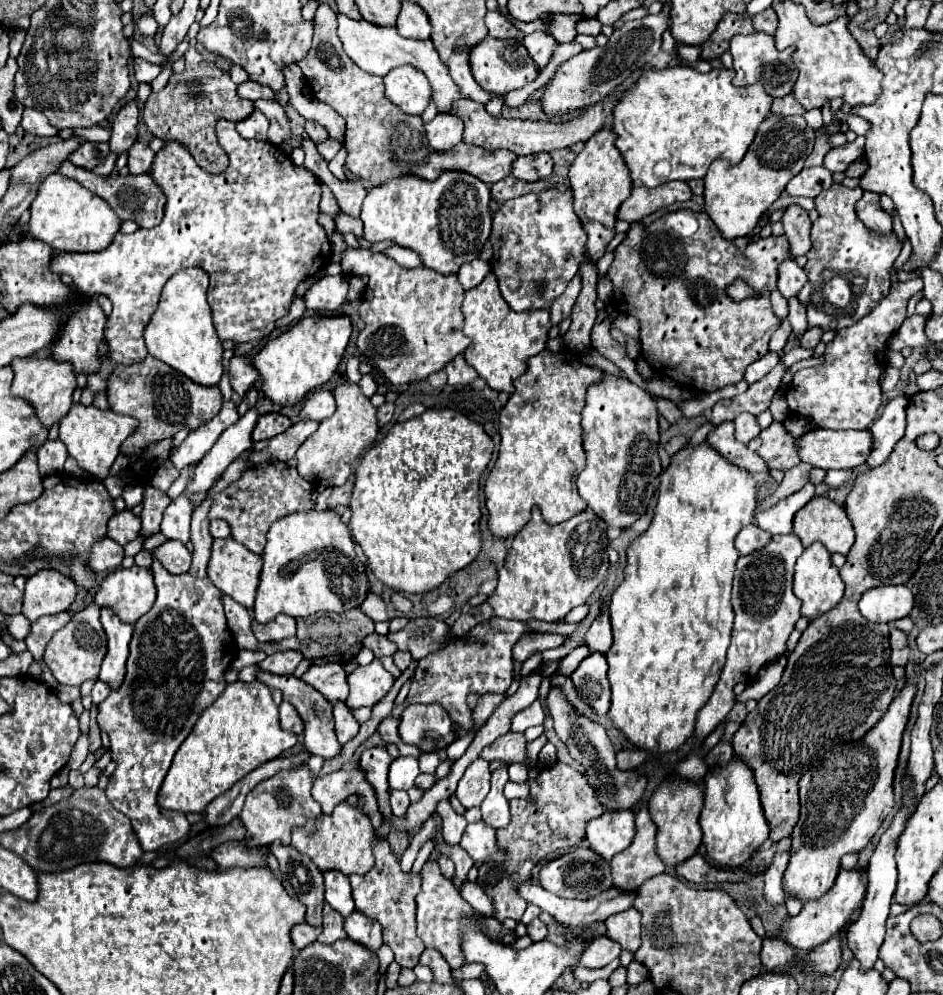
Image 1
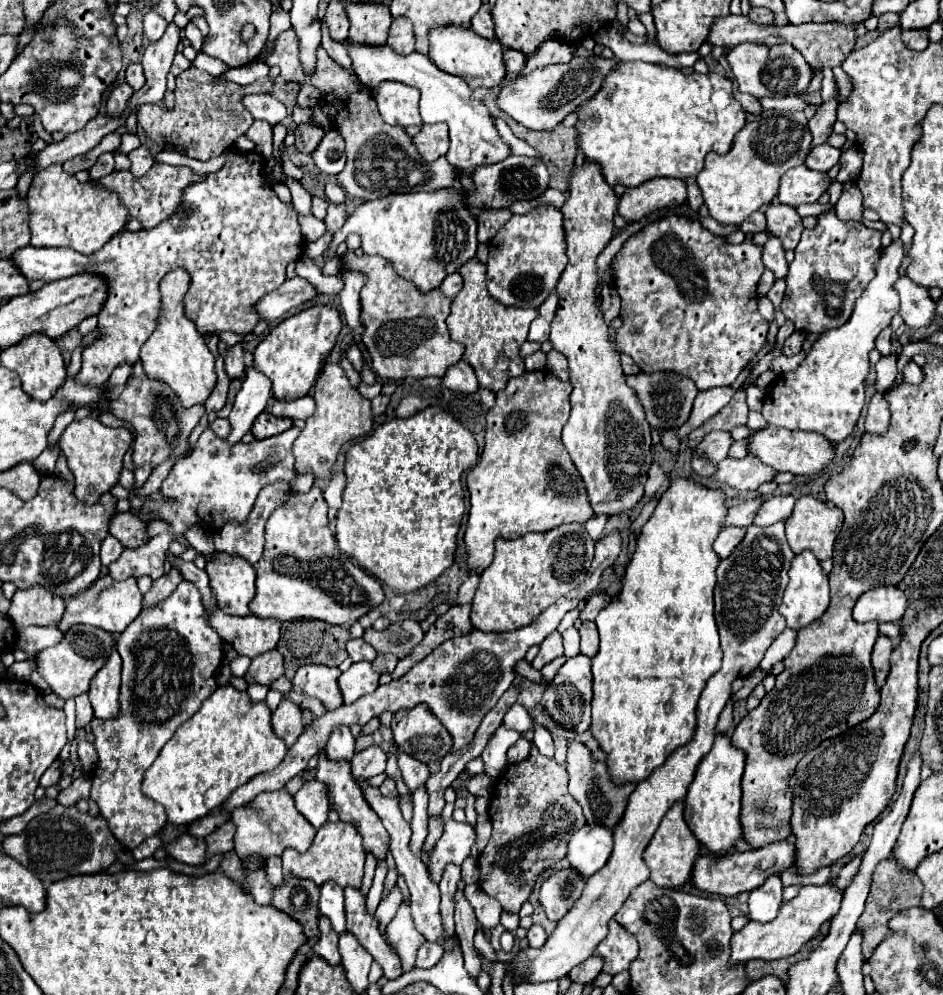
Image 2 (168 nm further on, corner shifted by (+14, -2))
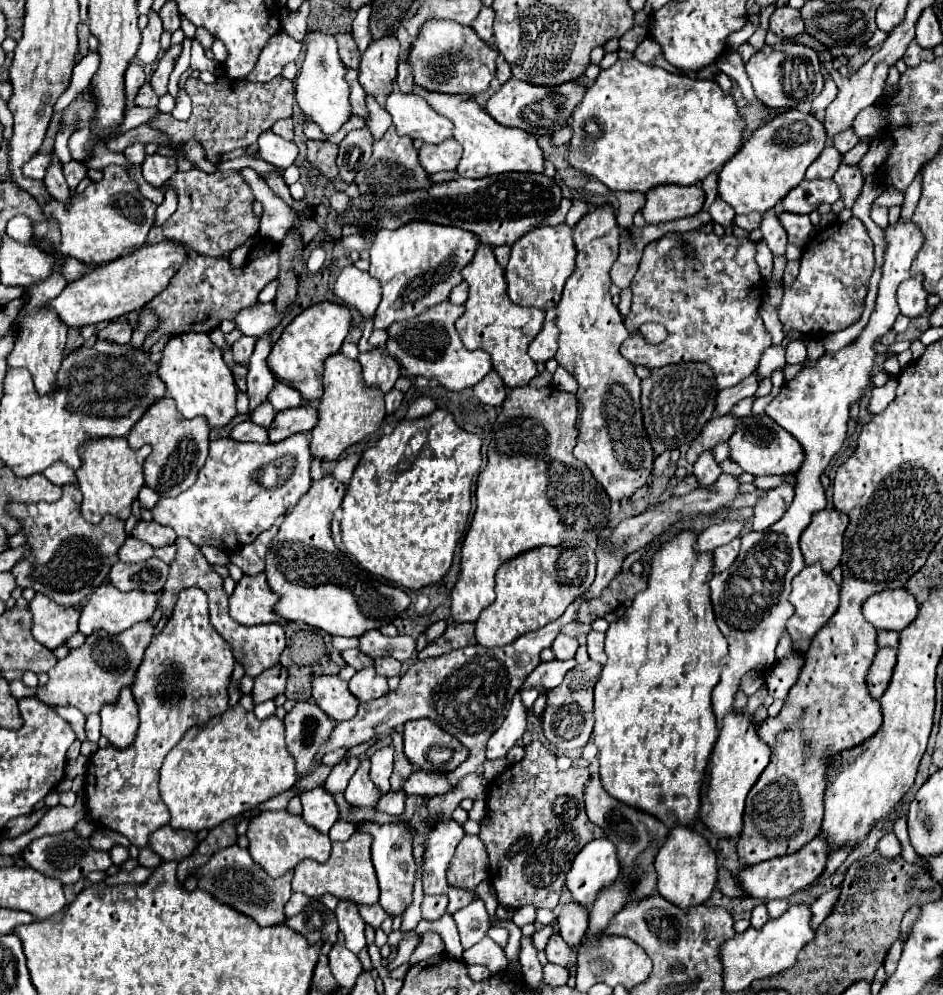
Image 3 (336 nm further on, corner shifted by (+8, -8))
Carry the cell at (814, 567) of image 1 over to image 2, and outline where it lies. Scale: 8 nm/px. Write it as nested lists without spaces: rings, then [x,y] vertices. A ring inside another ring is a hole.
[[[802,552],[802,554],[794,556],[792,568],[790,568],[788,574],[790,574],[790,584],[788,584],[786,592],[784,592],[780,614],[786,618],[788,628],[800,630],[806,624],[818,620],[826,612],[826,608],[830,604],[828,576],[822,572],[822,566],[820,566],[820,562],[816,560],[816,556],[812,552]]]

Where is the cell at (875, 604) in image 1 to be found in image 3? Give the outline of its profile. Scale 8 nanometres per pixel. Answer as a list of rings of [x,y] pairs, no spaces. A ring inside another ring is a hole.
[[[904,588],[884,590],[870,596],[862,606],[864,618],[874,624],[876,630],[904,630],[918,614],[918,604]]]

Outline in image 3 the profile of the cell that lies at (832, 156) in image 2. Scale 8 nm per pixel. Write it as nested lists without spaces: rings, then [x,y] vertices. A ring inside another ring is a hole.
[[[826,146],[822,150],[822,154],[810,164],[810,168],[806,172],[806,180],[832,178],[836,174],[836,170],[838,170],[840,164],[842,164],[842,154],[834,146]]]

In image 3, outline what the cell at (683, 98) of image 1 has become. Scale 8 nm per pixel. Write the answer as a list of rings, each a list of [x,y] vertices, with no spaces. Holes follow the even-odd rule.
[[[636,58],[618,60],[612,68],[598,74],[582,104],[574,110],[570,122],[574,136],[568,160],[576,170],[598,178],[610,190],[648,192],[660,184],[698,184],[708,174],[718,172],[740,150],[744,122],[732,94],[724,94],[712,80],[670,74]]]

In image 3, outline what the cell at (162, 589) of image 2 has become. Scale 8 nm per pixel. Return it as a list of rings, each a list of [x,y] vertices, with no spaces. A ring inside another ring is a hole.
[[[150,620],[134,624],[130,630],[110,636],[104,630],[94,632],[86,638],[86,642],[80,648],[74,648],[68,652],[66,658],[58,660],[54,668],[48,670],[48,684],[42,688],[42,694],[38,698],[46,702],[48,706],[74,706],[80,708],[82,714],[98,714],[100,708],[108,702],[116,702],[118,692],[122,686],[130,686],[136,674],[136,668],[142,662],[144,648],[148,646],[154,624]]]

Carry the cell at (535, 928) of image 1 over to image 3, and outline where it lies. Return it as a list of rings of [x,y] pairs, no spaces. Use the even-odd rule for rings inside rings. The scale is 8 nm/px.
[[[552,934],[548,944],[546,944],[546,956],[548,956],[548,962],[552,964],[560,964],[560,966],[570,966],[574,964],[574,956],[572,956],[572,950],[570,946],[566,946],[566,942],[562,940],[560,934]]]

